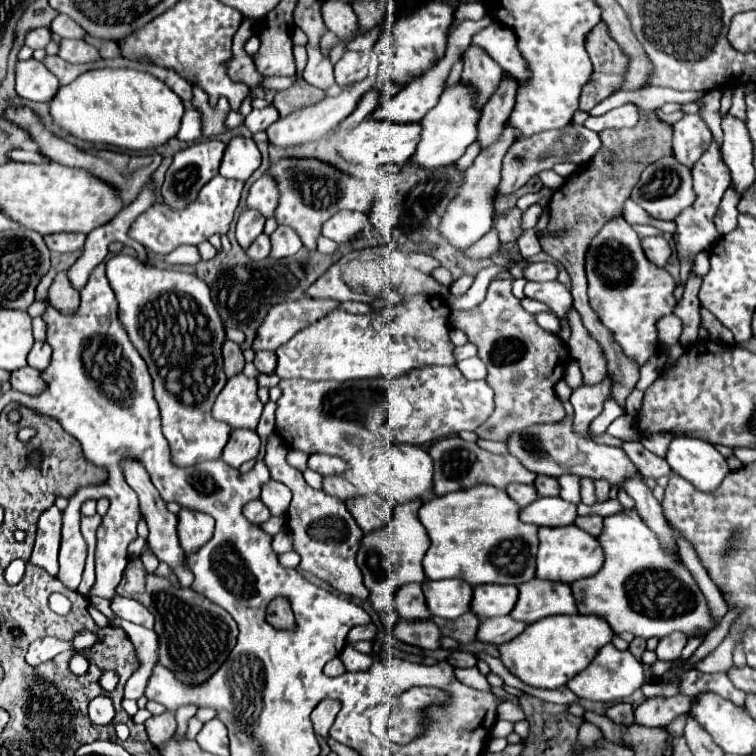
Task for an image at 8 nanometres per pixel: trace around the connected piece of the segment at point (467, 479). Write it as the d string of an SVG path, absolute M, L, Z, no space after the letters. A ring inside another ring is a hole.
M458 435L438 439L430 449L428 455L434 461L434 493L446 495L450 491L470 489L472 485L488 483L498 489L506 489L510 483L534 483L536 473L524 469L520 461L516 461L512 455L494 455L484 449L480 449L476 443L468 443L460 439Z

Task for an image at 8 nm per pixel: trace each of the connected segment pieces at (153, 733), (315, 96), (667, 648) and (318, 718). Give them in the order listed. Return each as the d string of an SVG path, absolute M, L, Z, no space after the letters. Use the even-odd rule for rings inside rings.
M164 711L162 715L152 715L146 723L146 733L148 733L148 741L154 747L160 747L170 735L176 733L176 719L172 711Z
M296 75L296 83L284 91L278 91L272 105L278 109L280 117L286 117L294 109L302 109L306 105L318 103L320 99L324 99L324 91L312 87L310 83L300 79L300 75Z
M672 633L672 637L666 637L658 643L656 655L660 661L676 661L680 659L680 651L686 645L686 637L682 633Z
M324 699L324 701L320 701L316 705L316 709L312 711L310 719L312 719L312 725L314 725L314 729L316 729L316 733L320 737L328 735L328 729L332 727L338 711L340 711L340 703L334 701L334 699Z

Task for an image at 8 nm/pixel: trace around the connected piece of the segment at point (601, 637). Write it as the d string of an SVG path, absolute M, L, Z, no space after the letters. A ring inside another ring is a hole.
M552 615L528 625L520 637L500 645L500 659L526 685L556 689L586 669L596 653L612 639L614 631L598 615Z

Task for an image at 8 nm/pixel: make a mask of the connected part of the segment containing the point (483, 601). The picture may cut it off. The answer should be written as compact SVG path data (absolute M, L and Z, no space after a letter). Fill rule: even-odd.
M480 585L474 589L472 611L480 617L508 615L518 601L518 587L514 585Z

